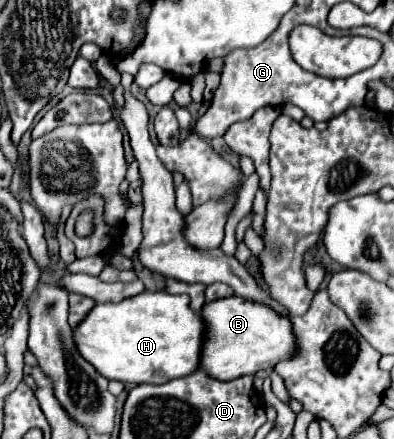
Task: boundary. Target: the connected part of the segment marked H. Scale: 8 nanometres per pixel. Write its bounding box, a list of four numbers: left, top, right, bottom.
[73,292,205,384]

